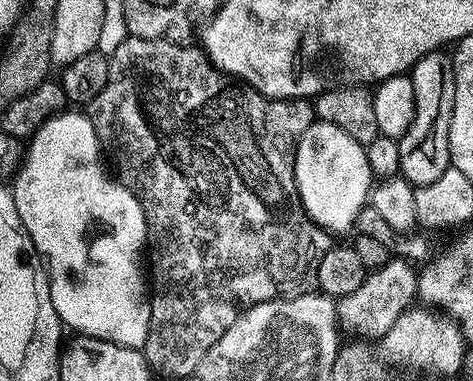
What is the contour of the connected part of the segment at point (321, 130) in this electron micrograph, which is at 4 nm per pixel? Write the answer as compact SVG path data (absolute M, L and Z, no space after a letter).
M316 121L305 129L295 147L295 184L307 216L328 233L351 231L357 213L368 206L373 176L367 160L367 148L345 129Z

